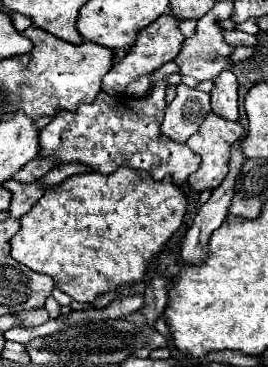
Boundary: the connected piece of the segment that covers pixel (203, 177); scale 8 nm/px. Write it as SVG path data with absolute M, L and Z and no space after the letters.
M209 113L205 117L205 121L201 123L199 131L195 135L191 135L187 139L187 145L191 151L195 151L197 155L201 155L201 167L189 175L189 185L195 189L195 191L203 191L203 189L215 189L227 175L227 163L229 163L229 157L231 157L231 145L235 141L239 141L243 137L243 127L237 123L237 121L227 121L215 113Z

